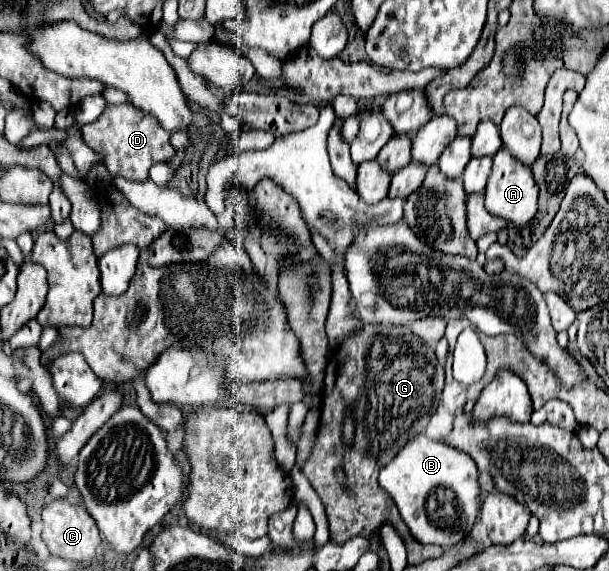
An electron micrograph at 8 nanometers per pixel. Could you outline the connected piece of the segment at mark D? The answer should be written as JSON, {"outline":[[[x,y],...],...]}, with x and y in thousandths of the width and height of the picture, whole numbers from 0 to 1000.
{"outline":[[[176,182],[156,214],[133,221],[133,231],[140,252],[169,273],[172,294],[182,308],[195,305],[209,315],[235,319],[241,315],[241,301],[251,287],[274,284],[287,273],[287,259],[278,252],[278,231],[261,224],[261,214],[251,203],[241,203],[212,182]]]}

